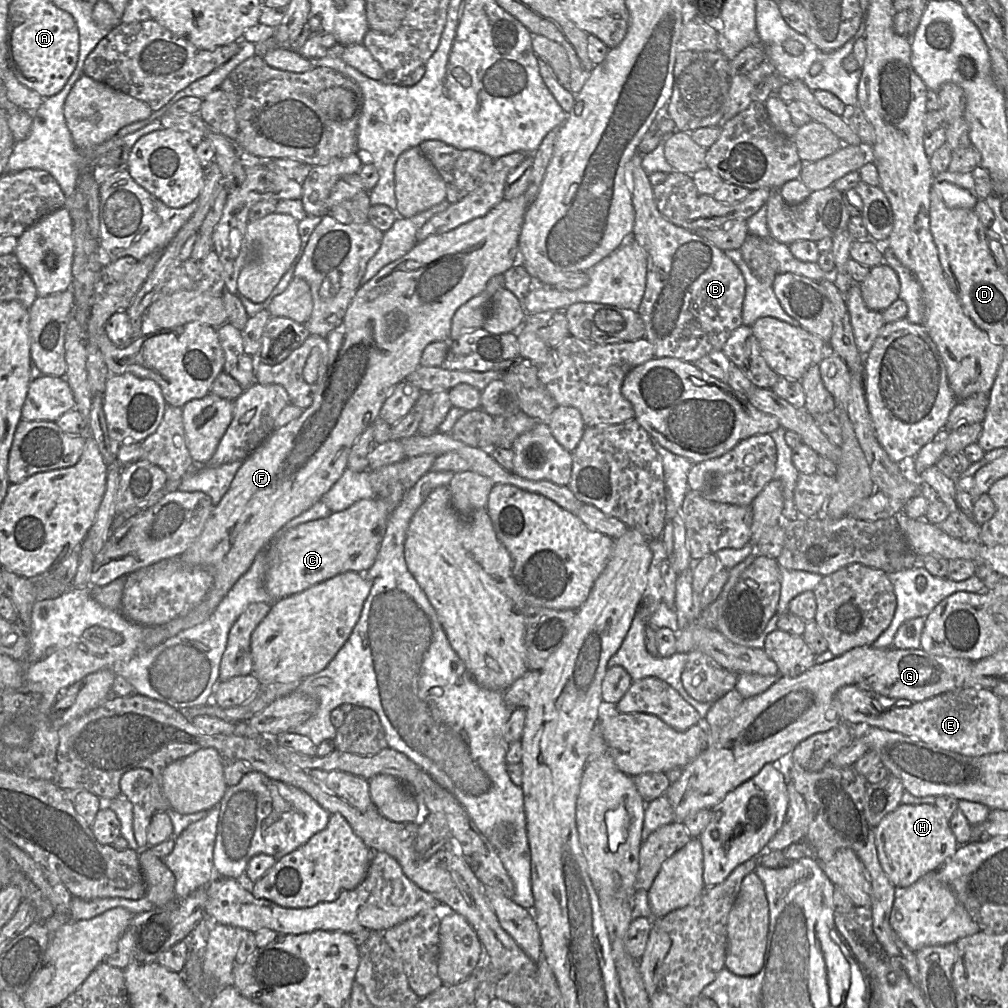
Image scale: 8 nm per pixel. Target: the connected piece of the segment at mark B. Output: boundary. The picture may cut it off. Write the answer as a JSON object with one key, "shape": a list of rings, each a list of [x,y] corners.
{"shape":[[[636,152],[626,165],[635,212],[632,236],[647,259],[646,287],[637,313],[644,323],[645,338],[652,344],[655,357],[673,357],[694,363],[710,352],[721,350],[733,331],[743,325],[745,280],[724,251],[704,237],[672,224],[661,215],[655,204],[653,187],[641,162],[642,155]]]}

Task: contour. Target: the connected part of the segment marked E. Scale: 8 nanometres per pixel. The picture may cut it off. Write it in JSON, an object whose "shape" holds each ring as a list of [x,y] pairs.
{"shape":[[[864,684],[846,685],[836,693],[837,711],[842,721],[849,725],[867,724],[898,732],[965,756],[1007,751],[999,710],[1001,698],[992,689],[964,687],[920,702],[900,700],[900,705],[889,706],[878,700],[881,697]]]}

